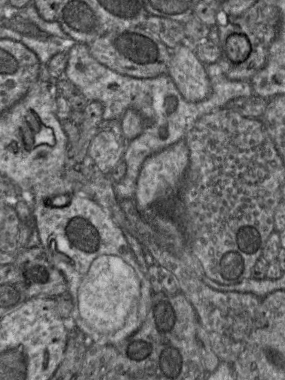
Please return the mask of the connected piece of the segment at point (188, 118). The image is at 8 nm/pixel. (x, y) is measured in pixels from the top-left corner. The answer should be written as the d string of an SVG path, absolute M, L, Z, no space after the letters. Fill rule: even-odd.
M80 42L68 52L67 66L63 75L76 86L88 102L98 101L102 104L103 120L121 120L125 111L133 108L140 113L142 119L149 118L153 121L152 127L143 129L139 136L126 144L123 158L127 165L126 174L120 182L115 183L119 205L121 199L134 199L139 172L146 158L184 139L202 116L224 108L236 98L253 96L251 82L230 80L219 62L206 65L206 70L211 84L211 94L203 101L192 103L183 98L168 73L154 78L120 74L98 62L91 55L89 46Z

